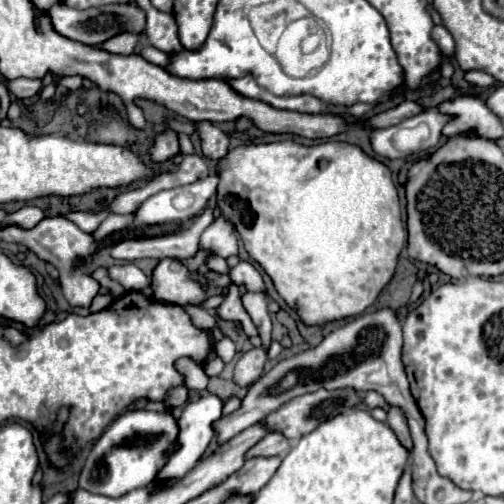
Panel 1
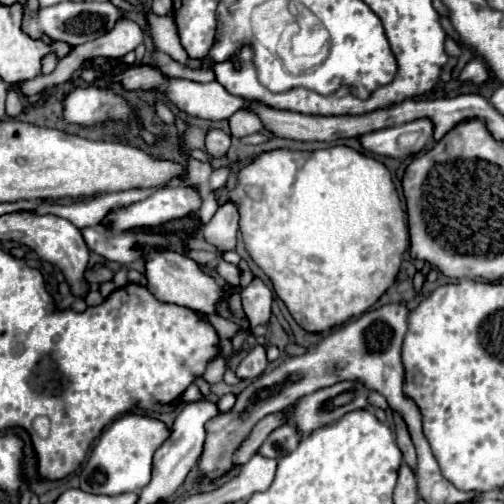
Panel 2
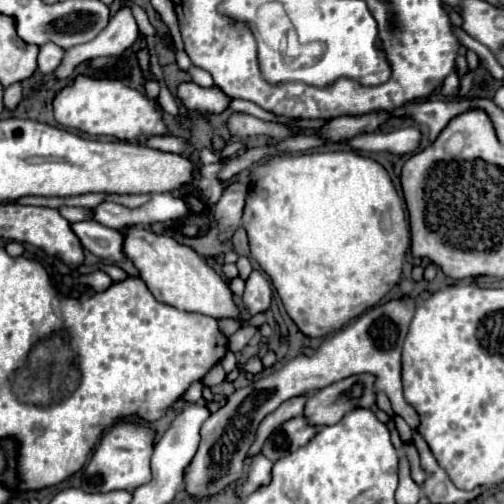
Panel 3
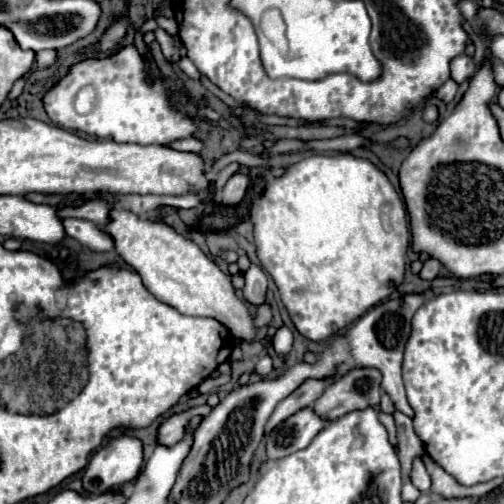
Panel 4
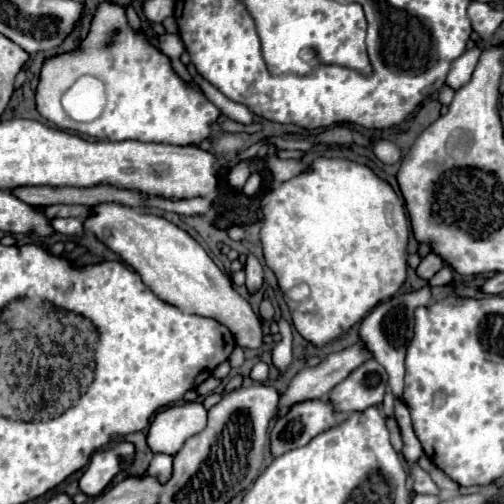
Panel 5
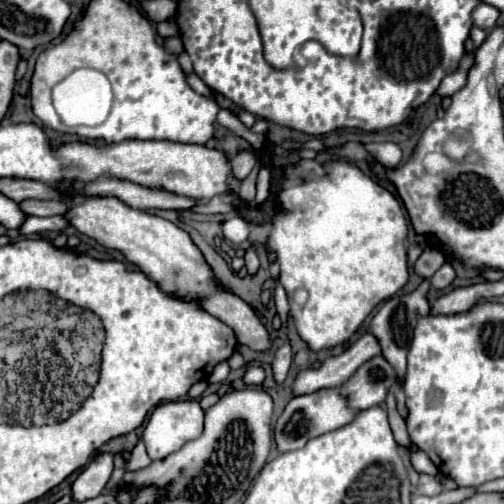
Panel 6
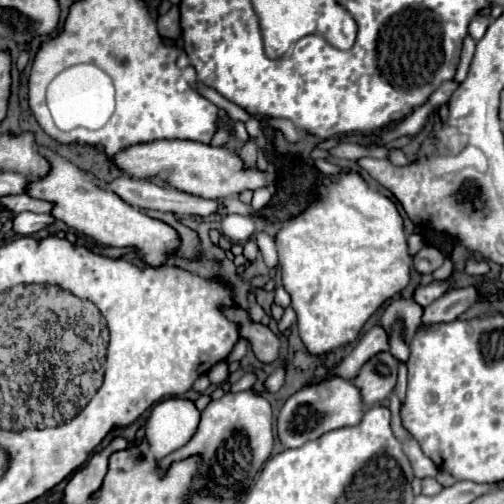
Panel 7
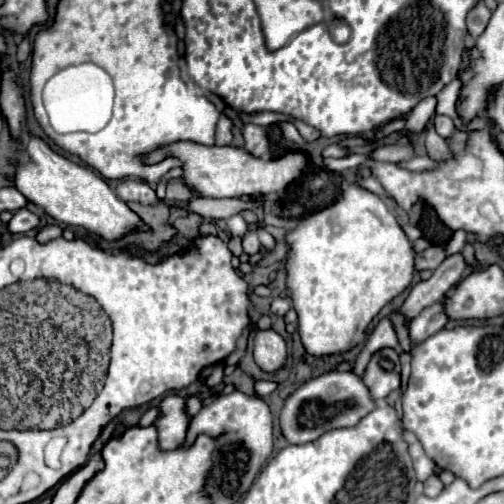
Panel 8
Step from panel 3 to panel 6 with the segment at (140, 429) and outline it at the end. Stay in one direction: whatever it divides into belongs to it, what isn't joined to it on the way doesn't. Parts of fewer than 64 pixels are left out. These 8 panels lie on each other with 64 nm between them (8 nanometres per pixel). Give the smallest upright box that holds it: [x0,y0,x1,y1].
[72,453,114,500]

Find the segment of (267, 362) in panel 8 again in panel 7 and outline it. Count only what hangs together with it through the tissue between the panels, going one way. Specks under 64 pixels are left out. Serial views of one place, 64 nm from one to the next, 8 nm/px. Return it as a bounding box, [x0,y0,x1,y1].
[222,306,280,362]

